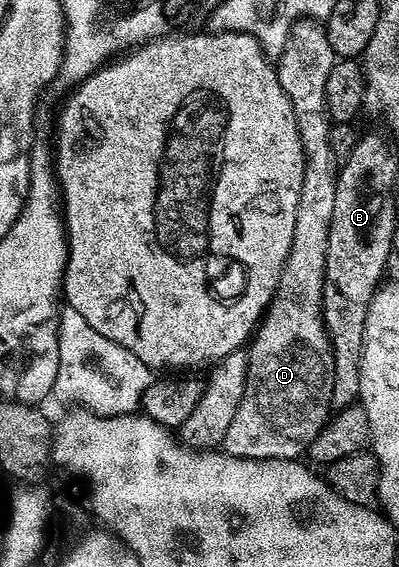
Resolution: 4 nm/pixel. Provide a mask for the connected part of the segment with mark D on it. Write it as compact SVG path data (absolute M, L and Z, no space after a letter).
M300 19L292 25L286 39L286 45L281 49L278 57L275 59L274 65L276 75L278 76L278 84L282 84L282 92L286 92L286 96L290 100L290 104L294 108L294 120L298 124L298 140L302 140L302 152L304 153L304 171L302 172L302 192L298 196L298 216L294 220L294 240L290 244L290 252L286 256L286 264L280 273L280 279L276 284L276 294L273 295L271 303L259 323L258 329L255 331L254 337L251 339L250 347L247 351L248 370L247 378L244 384L244 395L241 396L240 402L237 404L233 419L230 420L230 426L226 428L224 440L222 443L223 453L230 456L238 456L239 458L257 458L258 460L282 460L290 462L299 459L301 455L308 449L308 443L324 429L329 417L330 407L332 406L332 385L334 384L333 364L332 364L332 345L328 339L328 333L324 327L324 313L322 312L322 292L324 291L324 269L326 268L326 244L330 236L330 220L334 216L334 192L336 191L336 175L338 173L338 163L332 158L330 137L334 133L333 123L328 116L328 105L326 104L326 80L330 76L332 67L336 65L338 59L336 54L330 48L330 40L328 39L325 27L315 19Z

